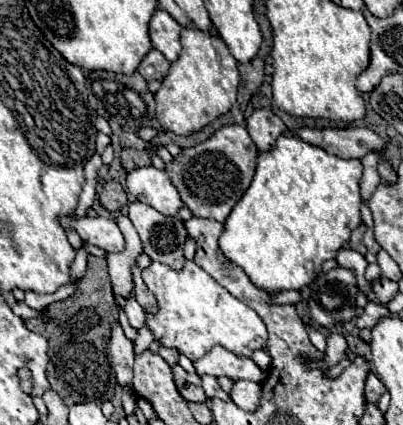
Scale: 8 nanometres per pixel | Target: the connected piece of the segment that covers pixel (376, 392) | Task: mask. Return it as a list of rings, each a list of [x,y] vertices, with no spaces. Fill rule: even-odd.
[[[371,373],[367,377],[367,383],[365,383],[365,399],[367,399],[367,403],[377,403],[383,393],[385,393],[385,385],[377,379],[375,373]]]

